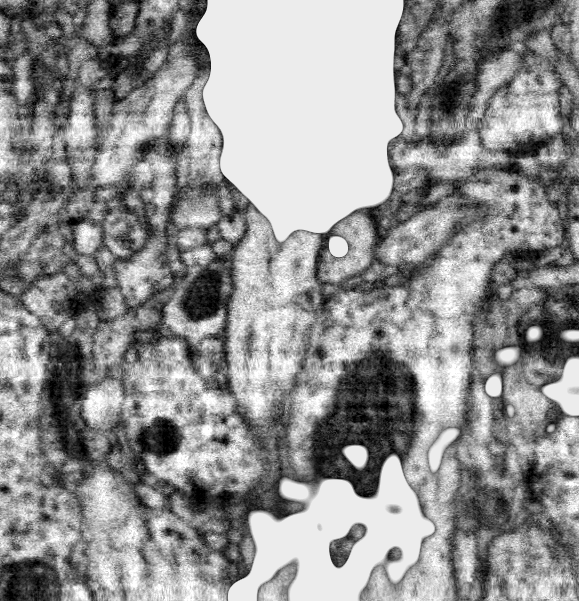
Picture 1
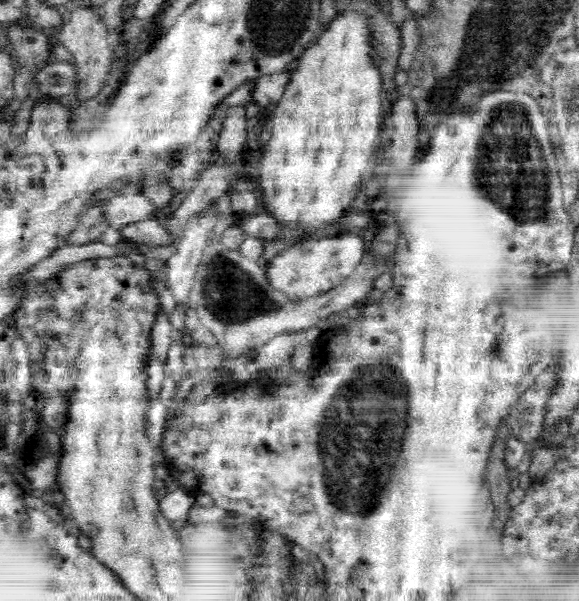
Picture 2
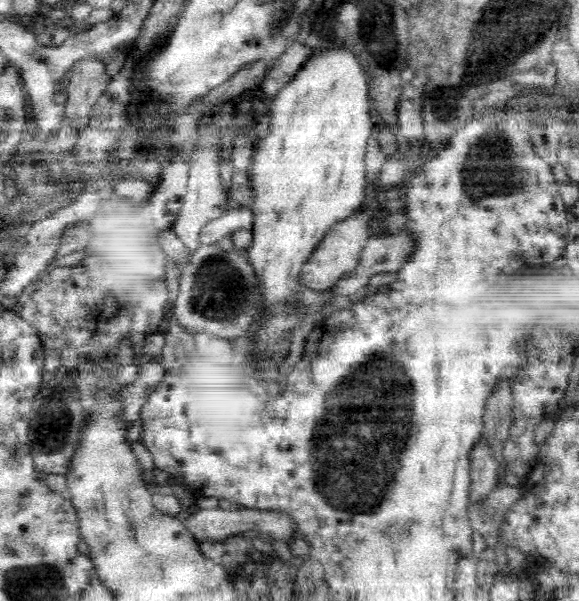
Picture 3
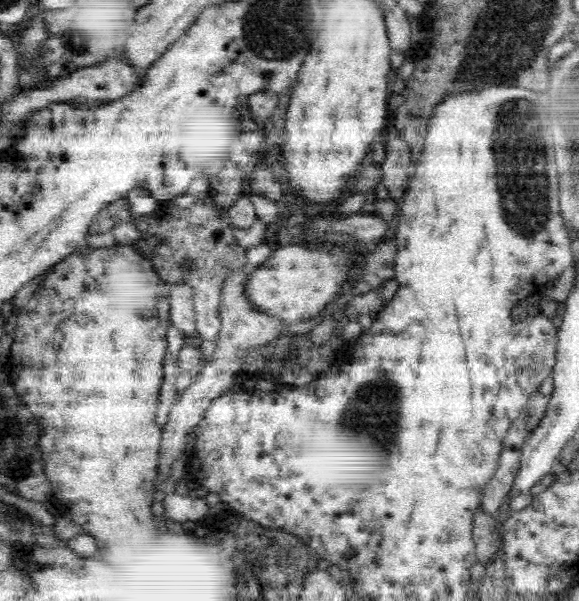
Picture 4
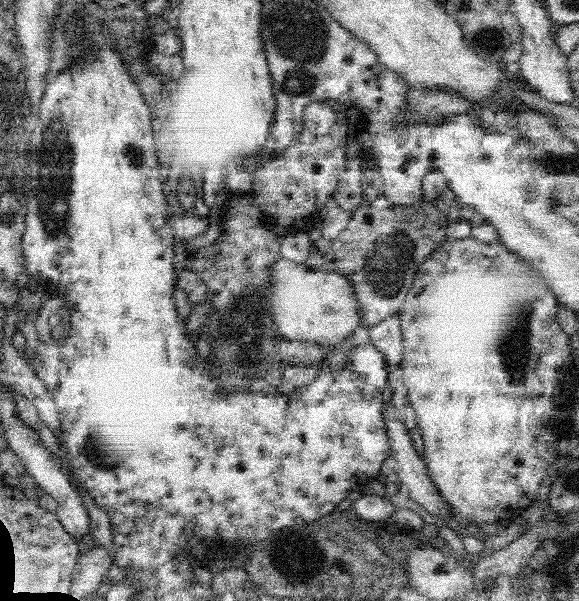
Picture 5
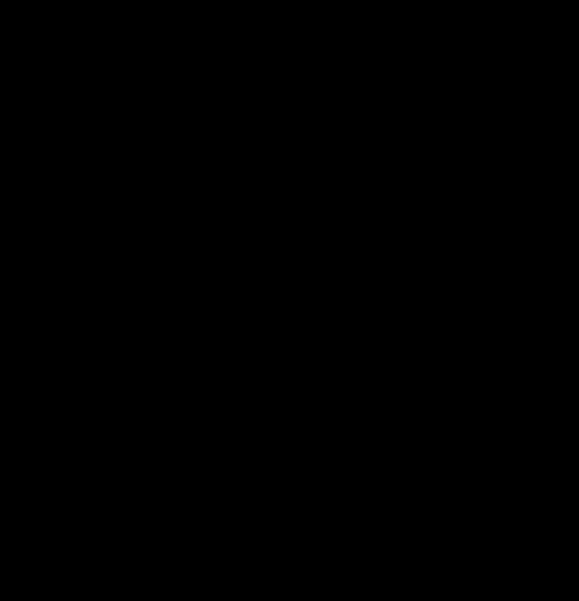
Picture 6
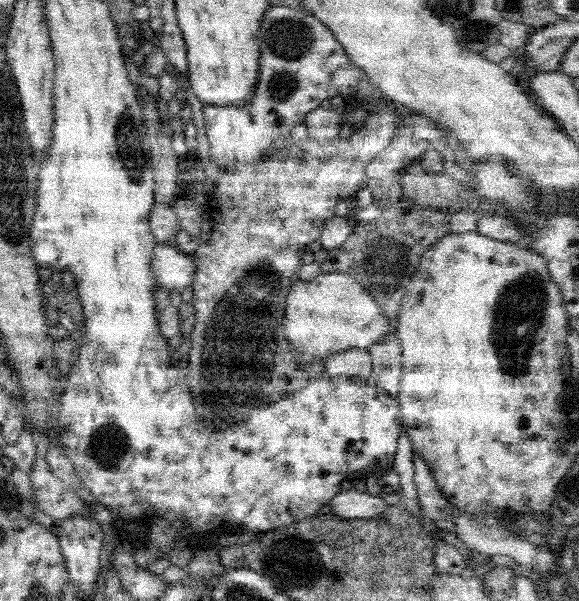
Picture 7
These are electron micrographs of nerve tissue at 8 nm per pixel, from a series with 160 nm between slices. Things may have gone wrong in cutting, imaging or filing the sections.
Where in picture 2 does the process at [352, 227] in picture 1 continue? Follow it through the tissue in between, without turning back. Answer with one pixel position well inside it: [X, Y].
[316, 266]

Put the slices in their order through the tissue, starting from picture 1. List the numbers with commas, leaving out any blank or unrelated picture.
1, 3, 2, 4, 5, 7

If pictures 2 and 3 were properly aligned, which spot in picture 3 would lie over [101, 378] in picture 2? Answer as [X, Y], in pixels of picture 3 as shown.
[101, 378]

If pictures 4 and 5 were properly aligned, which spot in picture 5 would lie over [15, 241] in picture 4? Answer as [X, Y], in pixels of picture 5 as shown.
[563, 241]

